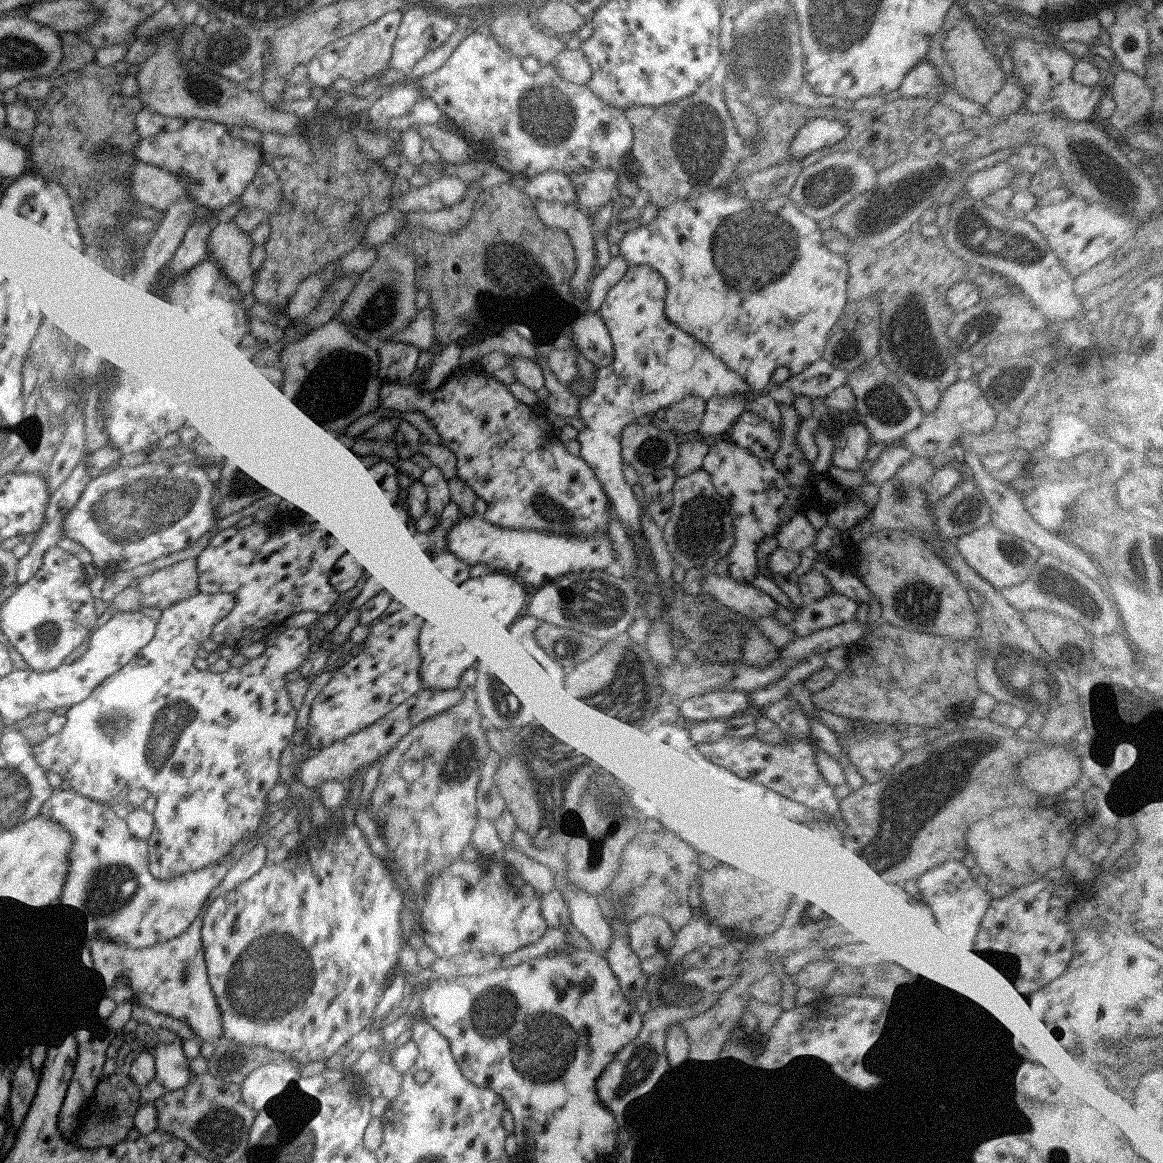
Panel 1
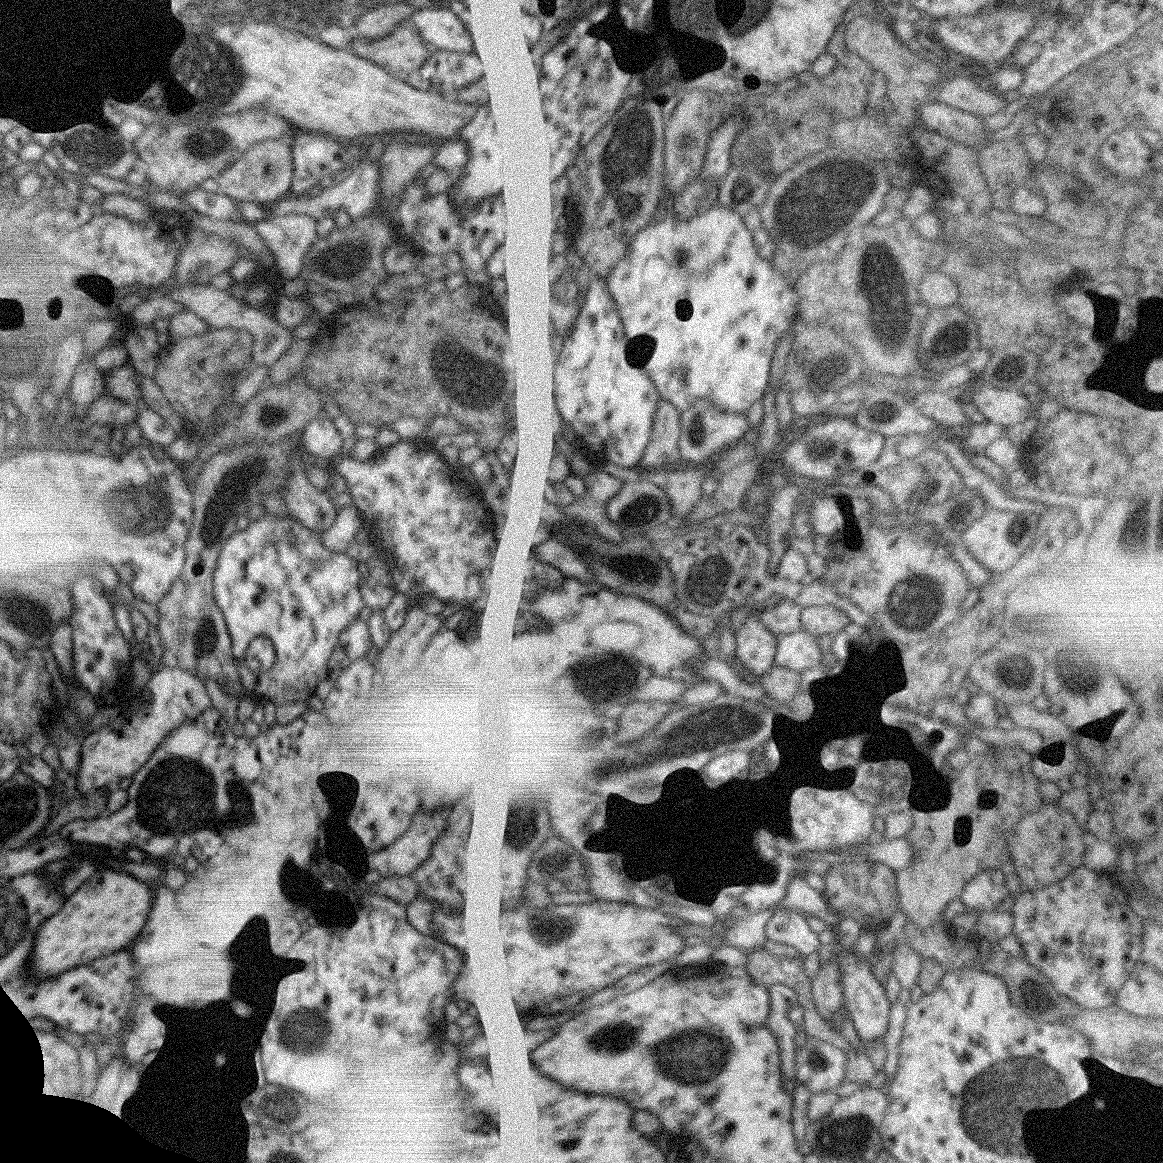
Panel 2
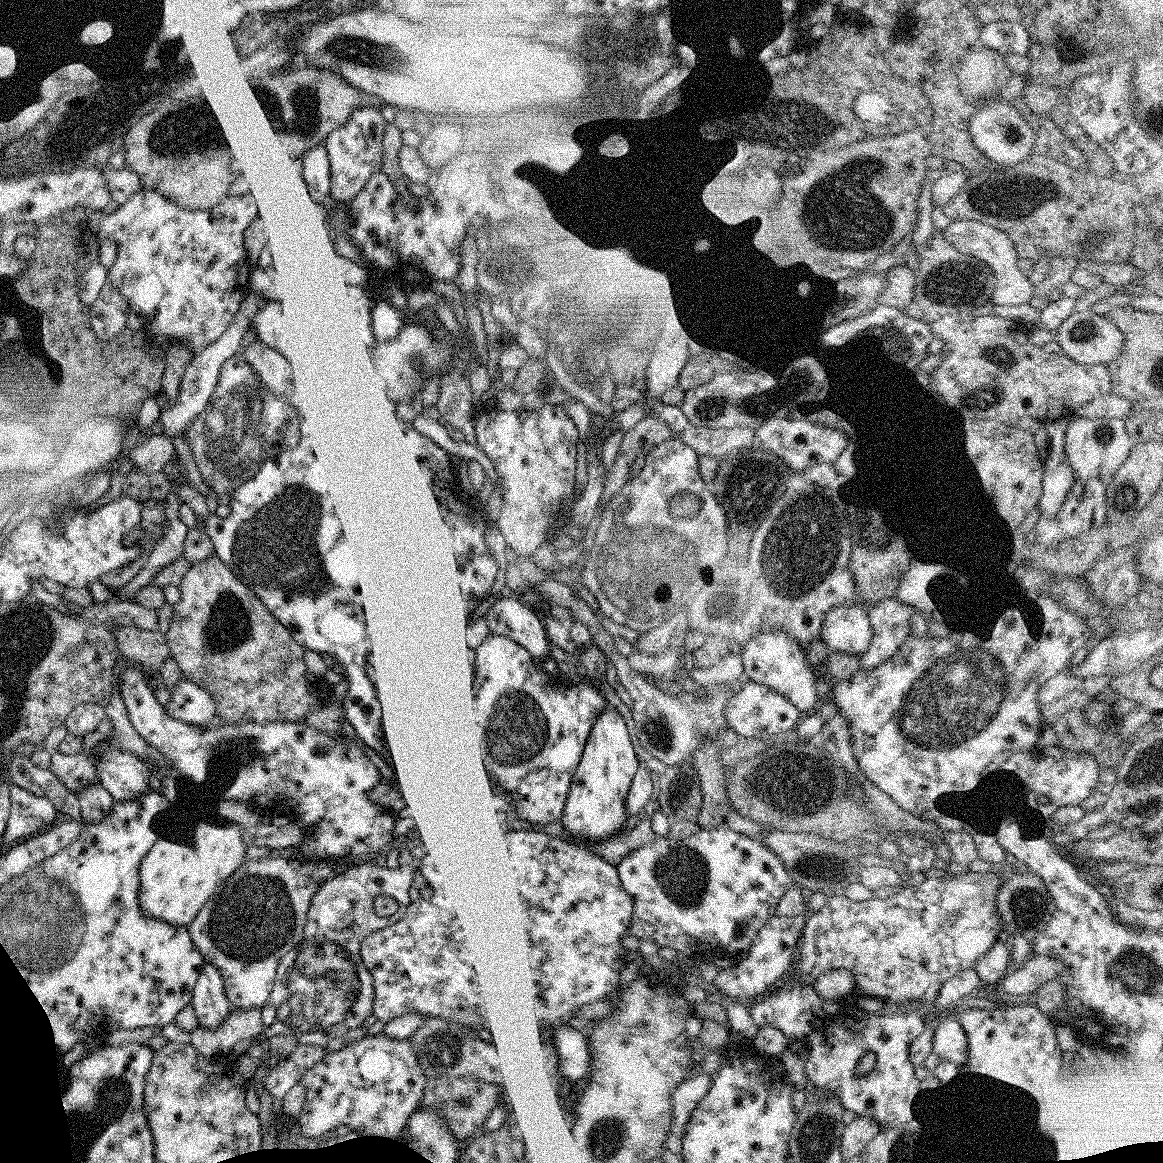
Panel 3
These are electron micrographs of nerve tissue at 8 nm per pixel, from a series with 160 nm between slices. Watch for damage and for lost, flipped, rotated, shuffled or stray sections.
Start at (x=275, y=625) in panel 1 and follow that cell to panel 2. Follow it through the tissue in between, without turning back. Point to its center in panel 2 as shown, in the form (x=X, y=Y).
(x=284, y=581)

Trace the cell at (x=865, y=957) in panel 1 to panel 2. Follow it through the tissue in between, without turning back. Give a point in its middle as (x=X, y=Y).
(x=993, y=926)

